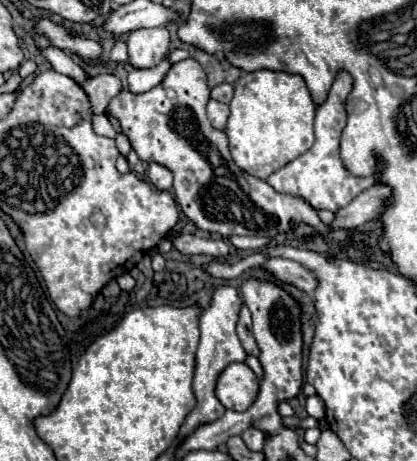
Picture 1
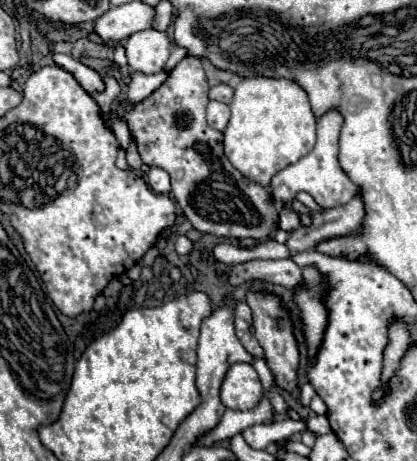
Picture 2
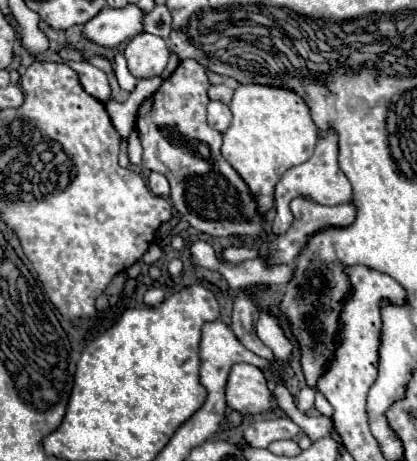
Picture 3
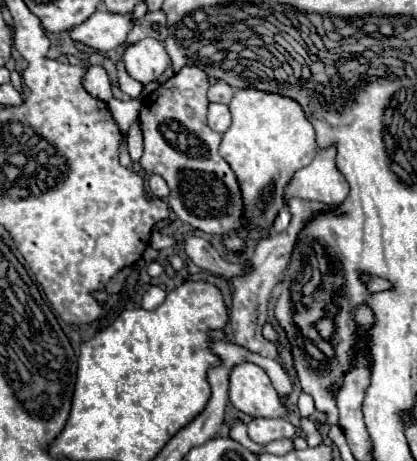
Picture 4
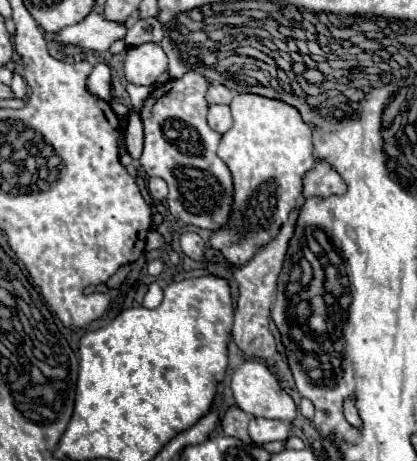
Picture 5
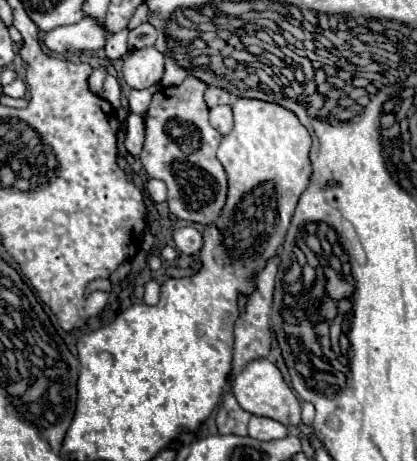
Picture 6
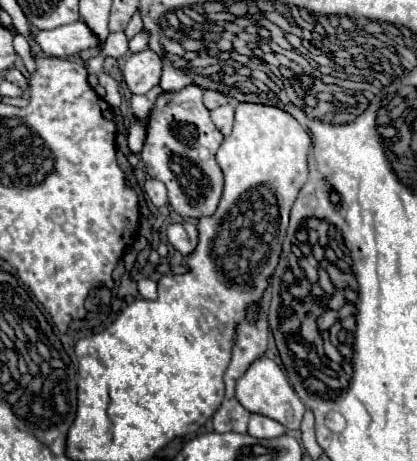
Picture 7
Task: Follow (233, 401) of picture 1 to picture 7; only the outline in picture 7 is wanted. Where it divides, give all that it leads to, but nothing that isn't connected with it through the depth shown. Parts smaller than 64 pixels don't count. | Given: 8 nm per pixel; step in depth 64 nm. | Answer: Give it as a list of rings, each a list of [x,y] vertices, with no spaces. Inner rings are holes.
[[[258,358],[248,368],[248,372],[244,372],[244,376],[236,382],[236,398],[246,410],[250,410],[254,414],[268,416],[268,418],[280,422],[282,426],[286,426],[288,430],[298,430],[300,428],[300,420],[302,420],[304,410],[306,410],[302,400],[296,396],[296,392],[288,384],[280,366],[270,358]]]

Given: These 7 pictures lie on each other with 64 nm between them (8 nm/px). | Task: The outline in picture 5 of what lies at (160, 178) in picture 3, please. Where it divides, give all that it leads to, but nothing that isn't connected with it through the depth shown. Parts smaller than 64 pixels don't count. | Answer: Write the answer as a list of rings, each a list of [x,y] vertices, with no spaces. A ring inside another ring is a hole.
[[[150,178],[148,180],[148,190],[150,190],[150,194],[156,202],[164,202],[166,196],[168,196],[168,186],[162,178]]]

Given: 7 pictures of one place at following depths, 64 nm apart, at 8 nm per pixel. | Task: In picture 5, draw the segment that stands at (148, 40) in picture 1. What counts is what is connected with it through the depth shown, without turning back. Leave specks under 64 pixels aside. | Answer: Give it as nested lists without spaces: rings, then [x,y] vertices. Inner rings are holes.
[[[146,42],[140,46],[130,46],[124,56],[124,76],[128,82],[152,86],[156,78],[166,72],[168,58],[164,50],[154,44]]]

